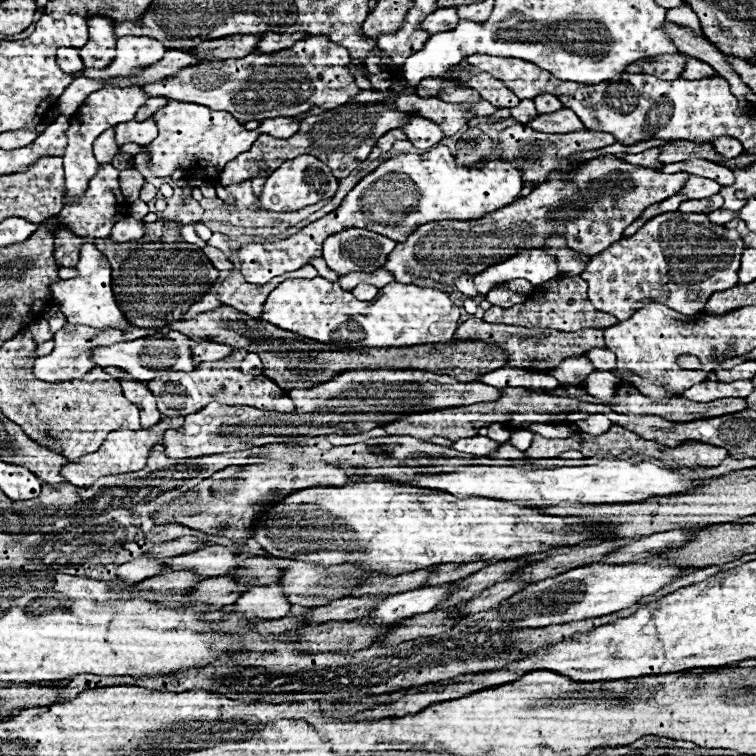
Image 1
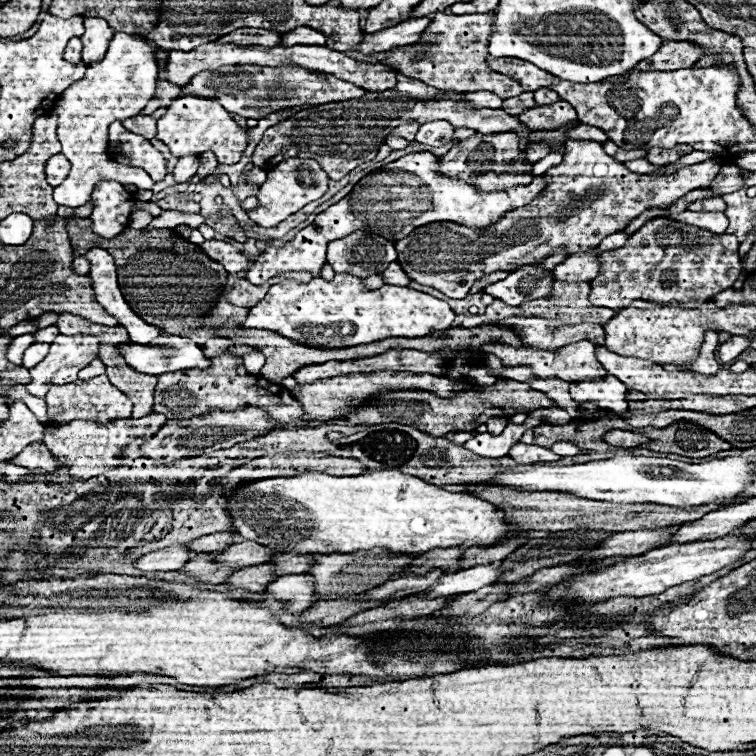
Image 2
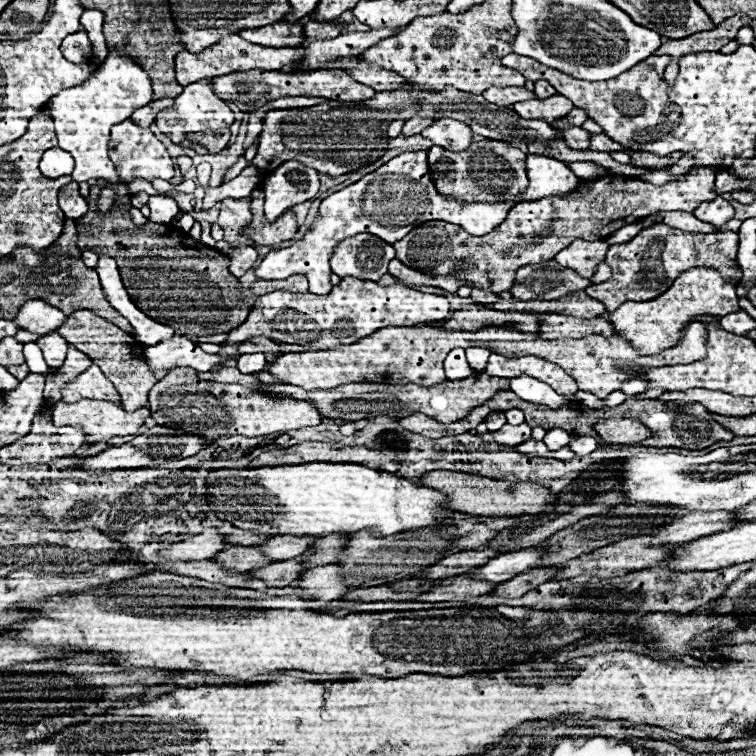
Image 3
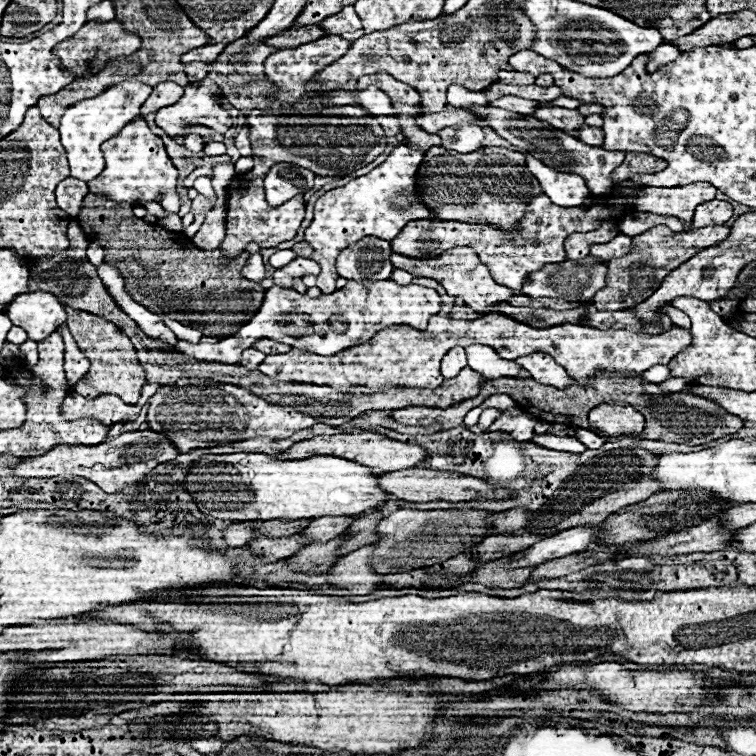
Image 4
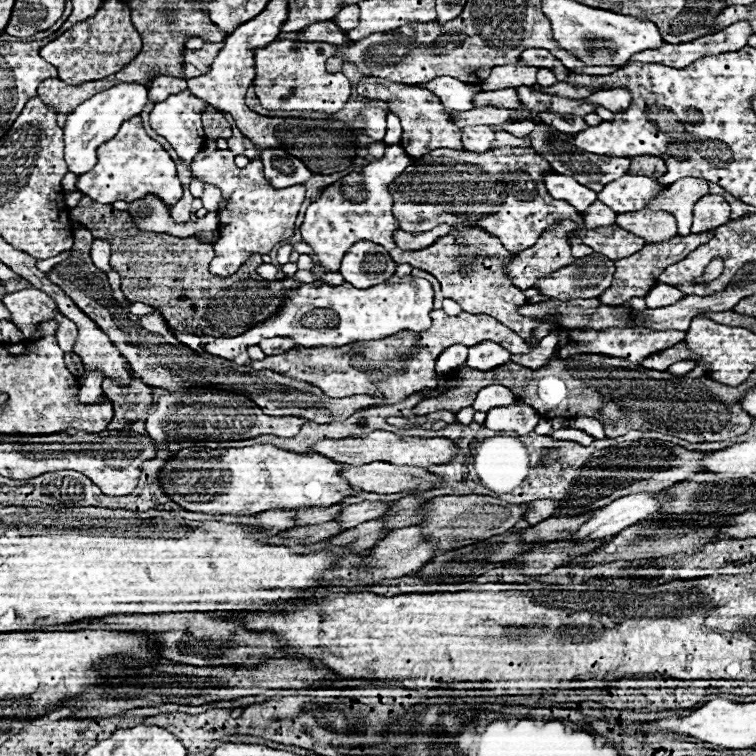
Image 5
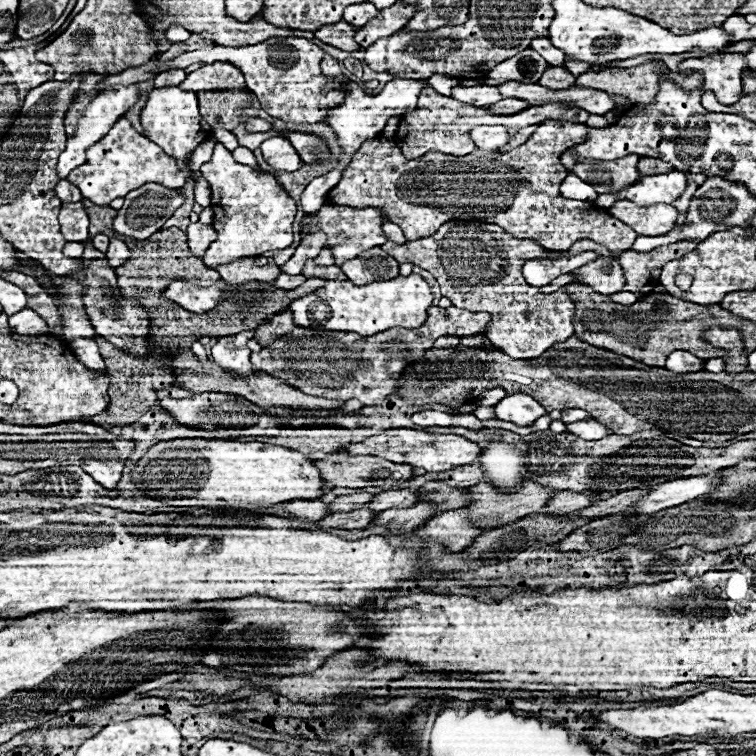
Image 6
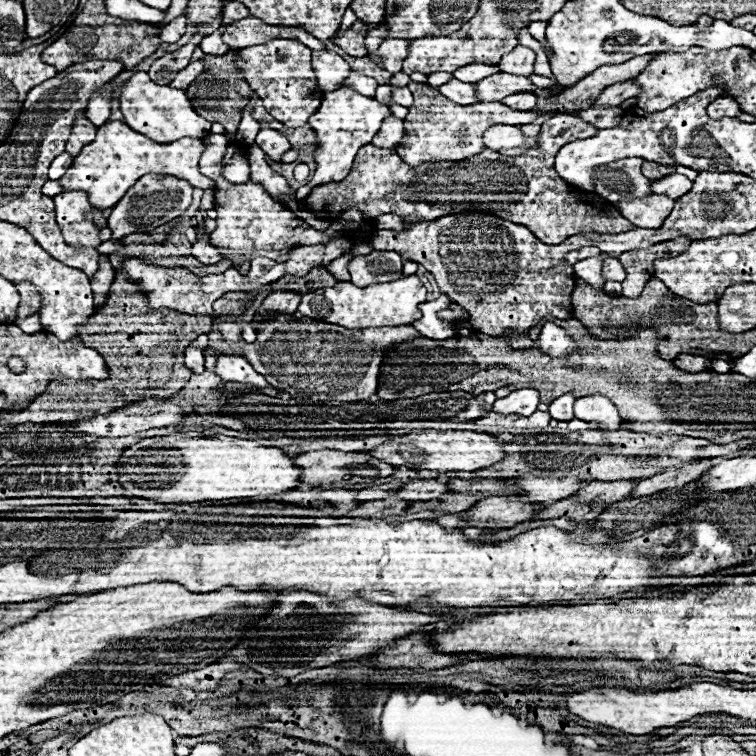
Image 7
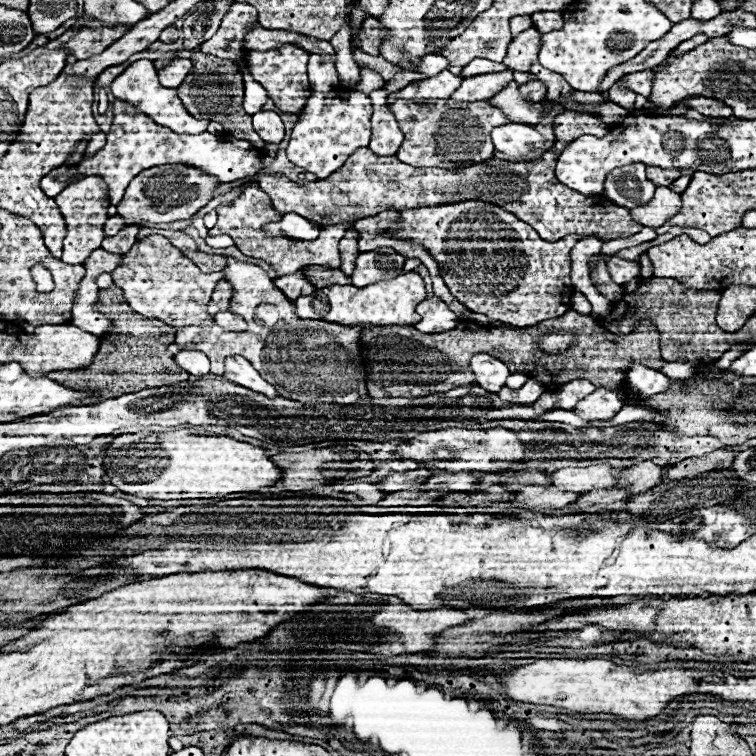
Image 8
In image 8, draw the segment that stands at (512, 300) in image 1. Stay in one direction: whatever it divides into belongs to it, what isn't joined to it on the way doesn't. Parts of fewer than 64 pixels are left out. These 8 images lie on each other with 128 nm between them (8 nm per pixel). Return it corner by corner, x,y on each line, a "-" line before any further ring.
612,256
606,260
606,268
612,276
612,282
616,284
626,284
630,282
632,278
636,278
640,274
640,266
634,264
634,262
628,262
628,260
622,260
618,256

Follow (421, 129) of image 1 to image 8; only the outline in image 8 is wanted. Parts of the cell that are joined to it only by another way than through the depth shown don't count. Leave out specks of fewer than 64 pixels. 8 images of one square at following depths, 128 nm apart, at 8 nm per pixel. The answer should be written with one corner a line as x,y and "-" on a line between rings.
504,124
492,130
492,142
498,152
510,156
524,156
544,144
542,136
536,132
534,126
526,124

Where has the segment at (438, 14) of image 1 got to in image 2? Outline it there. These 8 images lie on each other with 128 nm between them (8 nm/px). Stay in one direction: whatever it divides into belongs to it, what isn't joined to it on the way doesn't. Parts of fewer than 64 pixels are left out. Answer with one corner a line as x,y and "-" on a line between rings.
432,16
400,22
398,26
386,28
374,36
364,36
364,42
358,44
358,50
362,54
372,54
380,50
390,50
394,46
406,46
410,42
418,42
418,38
422,36
422,30
426,30
430,22
432,22

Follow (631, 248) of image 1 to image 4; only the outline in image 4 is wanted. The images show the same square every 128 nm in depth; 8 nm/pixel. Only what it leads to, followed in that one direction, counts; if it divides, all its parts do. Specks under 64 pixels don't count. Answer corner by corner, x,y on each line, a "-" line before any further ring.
654,226
654,230
648,230
646,234
638,234
638,238
618,234
608,244
592,246
590,250
592,256
598,256
602,260
616,258
612,260
610,266
610,278
606,278
606,290
598,290
598,294
594,294
592,298
594,306
598,310
624,310
644,302
646,298
650,298
650,294
654,294
654,290
662,284
662,278
666,278
670,270
678,268
682,262
688,262
694,254
698,254
698,250
704,250
706,246
716,246
716,242
724,242
728,236
730,236
728,226
706,226
702,230
692,228
688,232
672,232
666,226

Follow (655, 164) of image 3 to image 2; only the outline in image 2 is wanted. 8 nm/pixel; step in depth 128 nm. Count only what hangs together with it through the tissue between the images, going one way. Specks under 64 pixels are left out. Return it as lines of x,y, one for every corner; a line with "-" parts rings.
674,146
672,150
664,150
664,148
654,148
648,150
646,160
656,164
656,166
664,166
664,164
672,164
676,162
680,156
686,156
692,152
692,146

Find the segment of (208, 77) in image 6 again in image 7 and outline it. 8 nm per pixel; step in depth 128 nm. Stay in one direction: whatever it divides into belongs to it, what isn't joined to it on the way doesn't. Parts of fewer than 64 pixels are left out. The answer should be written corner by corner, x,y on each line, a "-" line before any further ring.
192,62
192,64
188,64
182,72
176,74
176,78
170,82
170,86
184,90
184,88
188,88
188,86
198,78
198,74
202,74
202,72
206,72
206,64
204,64
204,62

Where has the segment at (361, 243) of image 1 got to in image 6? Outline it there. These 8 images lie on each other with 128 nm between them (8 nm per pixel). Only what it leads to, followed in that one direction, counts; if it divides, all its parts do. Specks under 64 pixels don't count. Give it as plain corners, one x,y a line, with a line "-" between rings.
378,246
360,252
356,258
344,262
340,268
356,286
366,286
366,282
382,282
382,278
398,276
398,262
382,252

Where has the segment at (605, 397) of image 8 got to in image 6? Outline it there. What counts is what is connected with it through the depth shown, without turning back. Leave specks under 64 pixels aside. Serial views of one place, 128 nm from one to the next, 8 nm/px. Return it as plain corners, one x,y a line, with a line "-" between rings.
590,418
590,420
580,420
580,422
572,422
566,424
566,432
582,438
582,440
600,440
608,434
606,426
602,426
598,420

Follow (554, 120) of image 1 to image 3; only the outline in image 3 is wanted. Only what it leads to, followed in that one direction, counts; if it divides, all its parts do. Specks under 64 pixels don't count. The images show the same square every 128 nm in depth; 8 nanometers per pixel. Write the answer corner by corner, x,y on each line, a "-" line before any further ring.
560,94
550,96
546,100
526,100
526,102
516,102
514,104
514,112
522,118
538,118
544,120
548,124
552,124
558,118
564,118
570,110
574,108
574,104
568,98
562,98

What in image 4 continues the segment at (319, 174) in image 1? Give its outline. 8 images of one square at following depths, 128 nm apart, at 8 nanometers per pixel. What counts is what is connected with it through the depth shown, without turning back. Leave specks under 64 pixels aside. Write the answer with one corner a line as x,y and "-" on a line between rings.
280,162
272,166
268,176
264,178
264,188
270,206
280,206
280,202
310,192
314,188
314,172
296,164

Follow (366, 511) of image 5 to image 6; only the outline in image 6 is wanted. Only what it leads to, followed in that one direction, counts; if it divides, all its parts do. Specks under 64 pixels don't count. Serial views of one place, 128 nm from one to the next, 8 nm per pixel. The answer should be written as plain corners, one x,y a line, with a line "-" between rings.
404,488
404,490
380,492
364,508
372,510
372,512
384,512
384,510
390,510
390,508
410,508
416,502
418,502
416,492

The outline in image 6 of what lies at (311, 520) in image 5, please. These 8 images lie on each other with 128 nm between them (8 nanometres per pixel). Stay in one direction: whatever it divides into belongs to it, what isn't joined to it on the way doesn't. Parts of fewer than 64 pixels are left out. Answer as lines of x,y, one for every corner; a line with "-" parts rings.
360,492
354,495
338,496
330,506
328,506
328,514
336,514
336,512
352,512
352,510
360,510
366,506
374,494
368,492

